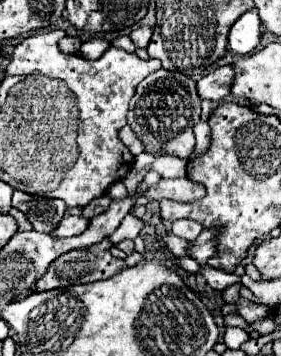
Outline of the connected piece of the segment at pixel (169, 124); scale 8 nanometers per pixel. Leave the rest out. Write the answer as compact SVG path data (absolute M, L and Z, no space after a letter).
M161 68L149 74L137 86L137 92L129 104L127 124L145 144L145 150L151 152L153 156L171 154L181 160L187 160L195 148L193 124L199 122L199 114L201 114L201 98L197 94L195 82L181 72L171 72Z

